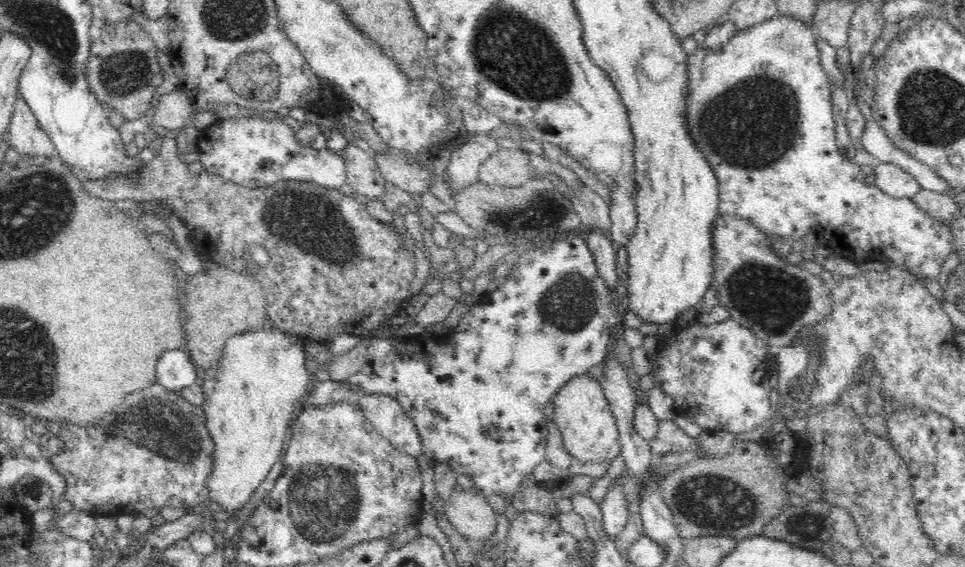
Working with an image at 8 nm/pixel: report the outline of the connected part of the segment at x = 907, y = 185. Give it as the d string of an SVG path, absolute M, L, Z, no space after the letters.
M892 162L875 163L875 185L894 198L912 198L922 189L919 182Z

